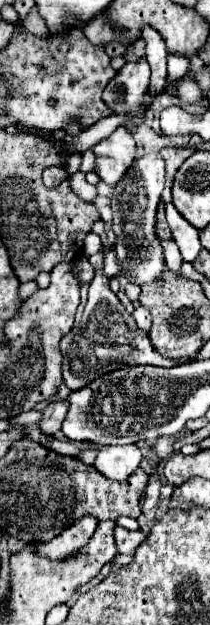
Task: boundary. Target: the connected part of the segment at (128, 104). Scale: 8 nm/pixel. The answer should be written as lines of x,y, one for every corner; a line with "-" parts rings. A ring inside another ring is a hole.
145,59
127,61
125,67
115,75
115,79
103,91
103,101
115,113
139,113
139,97
149,85
149,65

